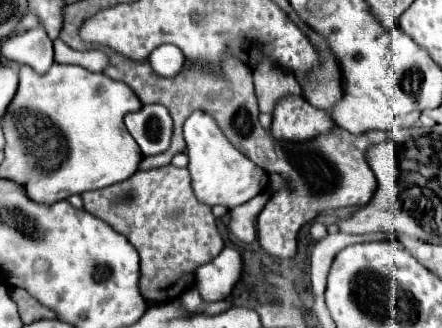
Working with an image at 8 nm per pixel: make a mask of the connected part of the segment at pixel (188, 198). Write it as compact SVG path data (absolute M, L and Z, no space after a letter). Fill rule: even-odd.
M173 165L137 171L117 185L81 195L85 211L103 219L137 249L141 257L141 293L149 303L165 303L193 285L197 265L209 263L223 249L211 207L197 201L187 169Z

